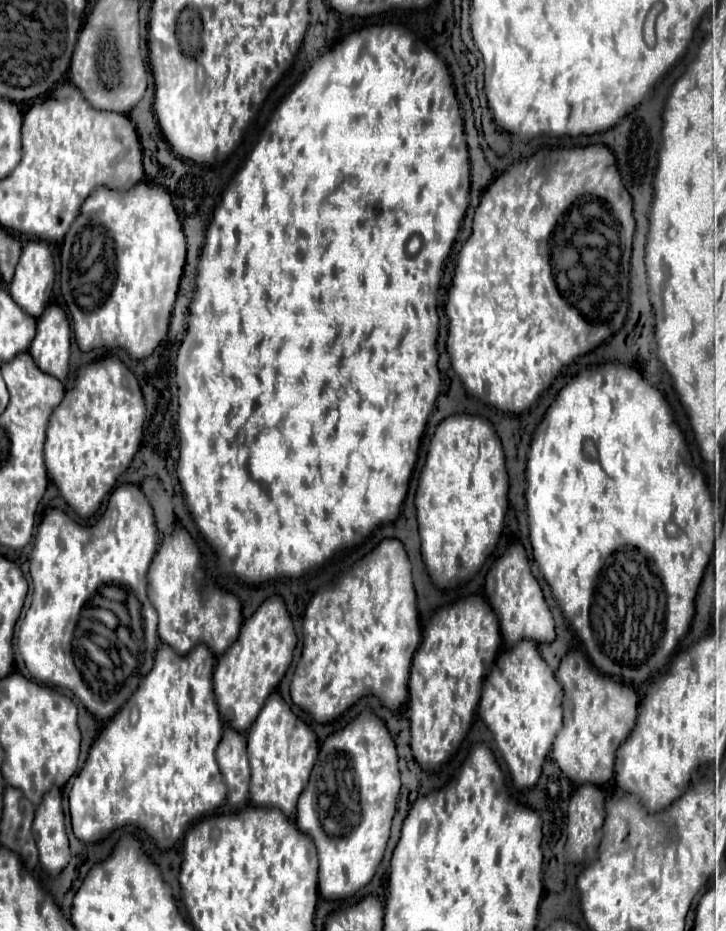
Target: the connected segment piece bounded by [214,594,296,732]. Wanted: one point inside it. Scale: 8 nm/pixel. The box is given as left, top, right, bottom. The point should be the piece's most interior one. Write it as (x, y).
(253, 666)

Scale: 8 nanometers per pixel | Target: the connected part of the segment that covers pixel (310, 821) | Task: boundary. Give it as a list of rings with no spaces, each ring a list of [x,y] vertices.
[[[362,710],[346,728],[320,744],[310,780],[296,806],[298,828],[310,834],[318,848],[320,896],[350,898],[374,878],[388,844],[400,786],[396,744],[374,710]]]

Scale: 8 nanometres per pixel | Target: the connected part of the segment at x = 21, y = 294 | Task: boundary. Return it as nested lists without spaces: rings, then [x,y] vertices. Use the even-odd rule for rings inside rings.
[[[28,240],[22,248],[14,280],[10,284],[12,298],[38,318],[44,306],[52,300],[54,288],[54,262],[50,248],[44,240]]]

